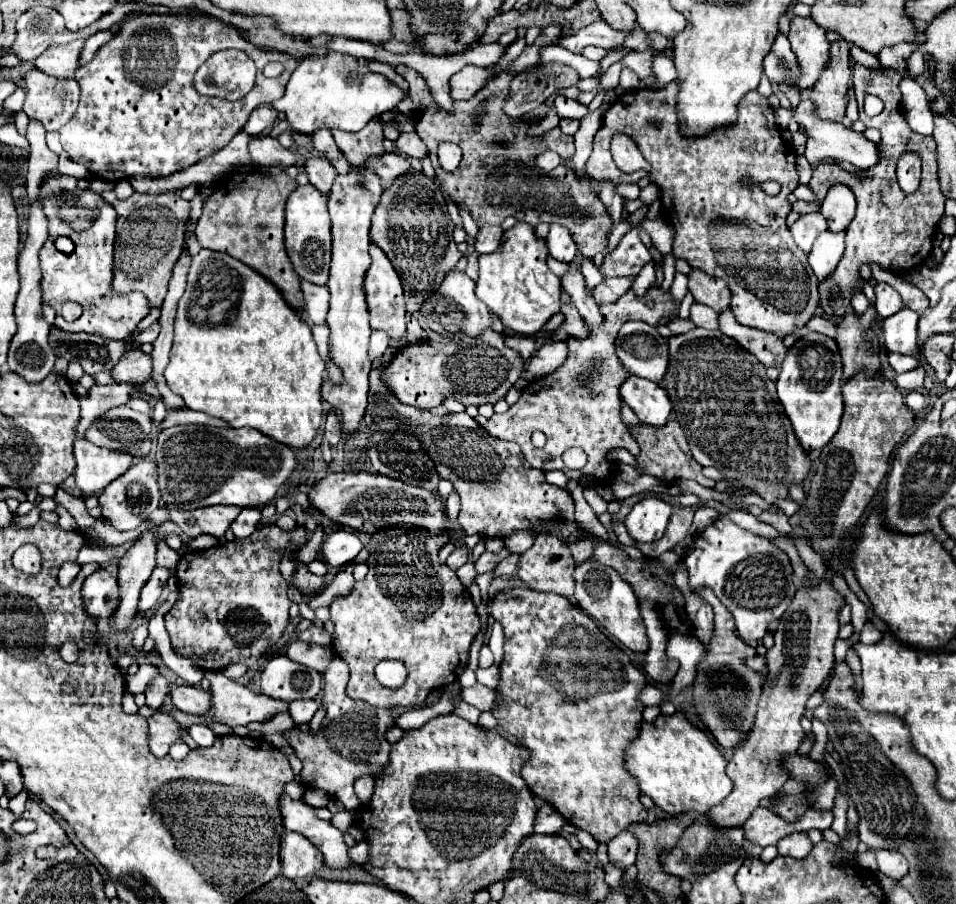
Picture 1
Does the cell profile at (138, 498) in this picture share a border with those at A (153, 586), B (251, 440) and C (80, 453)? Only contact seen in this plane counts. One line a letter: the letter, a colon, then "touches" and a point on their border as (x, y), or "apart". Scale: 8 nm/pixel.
A: apart
B: touches (156, 476)
C: touches (116, 478)

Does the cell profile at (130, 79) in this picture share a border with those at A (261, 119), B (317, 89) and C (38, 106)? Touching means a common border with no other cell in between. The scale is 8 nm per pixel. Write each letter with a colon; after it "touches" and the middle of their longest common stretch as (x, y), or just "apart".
A: touches (253, 111)
B: touches (285, 85)
C: touches (77, 105)

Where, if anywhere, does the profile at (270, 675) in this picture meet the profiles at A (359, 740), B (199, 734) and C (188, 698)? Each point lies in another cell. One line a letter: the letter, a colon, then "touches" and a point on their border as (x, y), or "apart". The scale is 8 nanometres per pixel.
A: touches (321, 685)
B: apart
C: apart

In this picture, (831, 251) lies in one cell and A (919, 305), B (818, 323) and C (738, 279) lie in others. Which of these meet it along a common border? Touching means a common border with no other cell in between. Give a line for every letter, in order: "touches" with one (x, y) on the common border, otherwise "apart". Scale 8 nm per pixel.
A: apart
B: apart
C: touches (812, 268)

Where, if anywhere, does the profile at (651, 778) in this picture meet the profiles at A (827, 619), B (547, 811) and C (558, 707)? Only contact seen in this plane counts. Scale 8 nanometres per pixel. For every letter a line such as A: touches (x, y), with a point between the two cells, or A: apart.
A: touches (728, 794)
B: apart
C: touches (624, 760)

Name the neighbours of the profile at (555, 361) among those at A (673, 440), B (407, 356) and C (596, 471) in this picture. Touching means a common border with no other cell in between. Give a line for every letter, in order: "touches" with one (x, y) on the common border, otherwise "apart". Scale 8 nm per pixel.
A: apart
B: touches (524, 368)
C: touches (557, 367)

